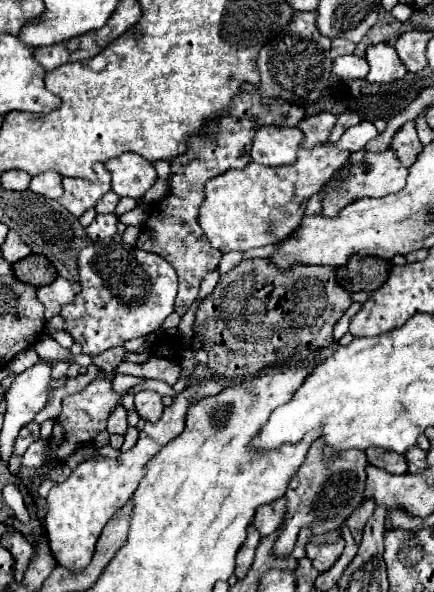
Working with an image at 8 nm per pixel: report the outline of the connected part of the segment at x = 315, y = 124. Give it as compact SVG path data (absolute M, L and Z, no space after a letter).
M328 112L316 114L316 116L312 116L312 118L304 118L304 120L298 124L298 128L300 128L300 130L304 132L304 136L306 136L302 148L322 146L322 144L328 140L328 136L330 136L334 124L336 124L336 116L334 116L334 114L328 114Z

